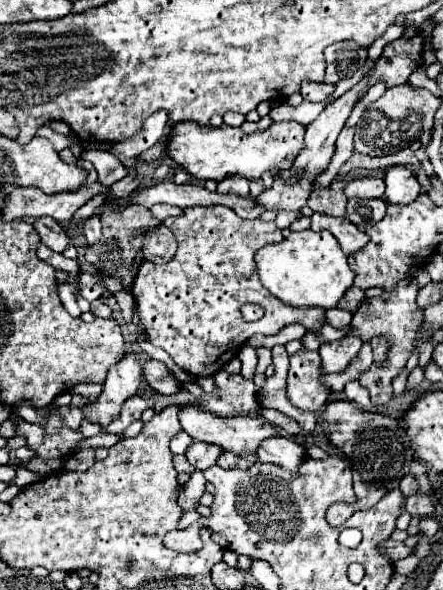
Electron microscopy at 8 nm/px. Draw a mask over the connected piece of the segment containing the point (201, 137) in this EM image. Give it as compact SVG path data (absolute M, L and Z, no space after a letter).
M178 123L168 141L168 155L190 175L202 181L222 181L228 177L244 177L248 181L258 181L266 171L274 171L274 179L280 179L288 169L292 169L294 157L304 149L304 131L306 127L290 123L272 123L264 131L242 133L240 129L220 125L196 125L196 123Z

